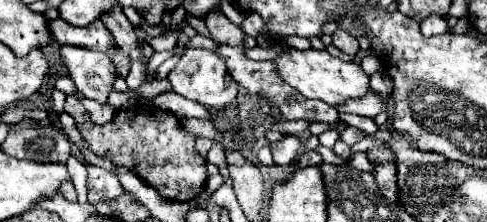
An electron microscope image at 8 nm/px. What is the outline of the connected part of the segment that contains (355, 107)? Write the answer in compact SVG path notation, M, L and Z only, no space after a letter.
M369 90L369 96L365 100L349 100L349 104L345 104L345 108L337 108L337 110L375 118L381 112L381 108L383 108L381 96L377 92L373 92L373 90Z

